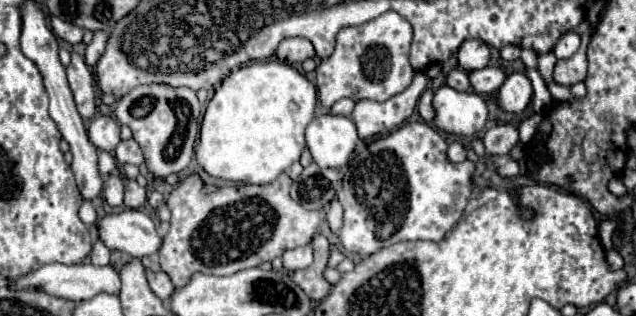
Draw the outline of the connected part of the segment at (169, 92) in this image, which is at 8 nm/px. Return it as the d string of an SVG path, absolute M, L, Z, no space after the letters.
M164 83L140 85L116 103L116 117L132 129L134 141L140 145L146 167L160 179L170 173L180 173L194 157L194 139L198 133L200 101L194 89L170 87Z

